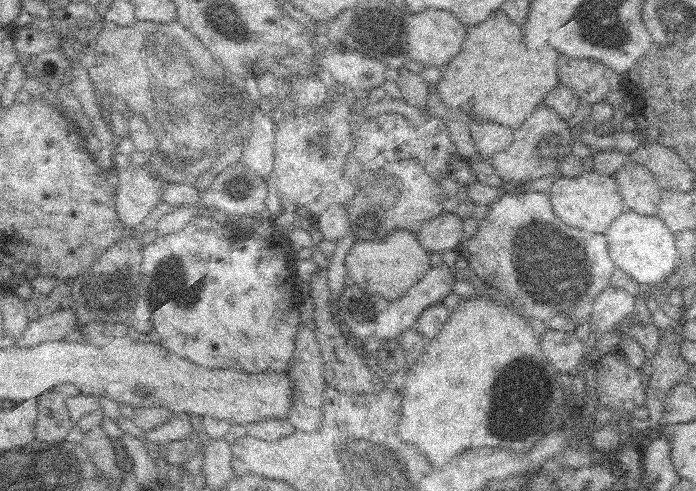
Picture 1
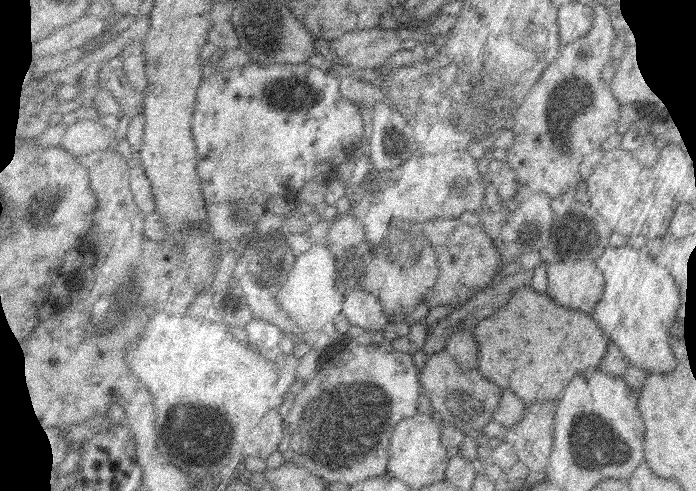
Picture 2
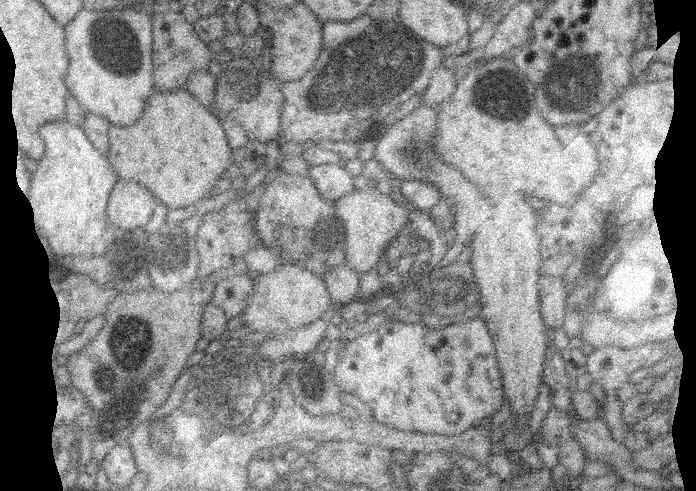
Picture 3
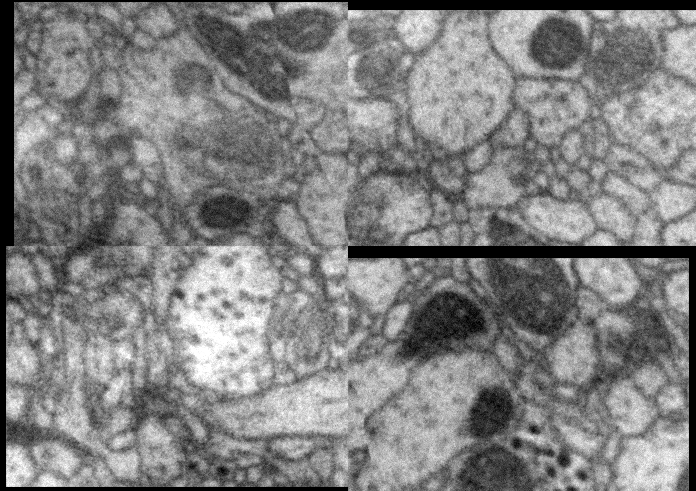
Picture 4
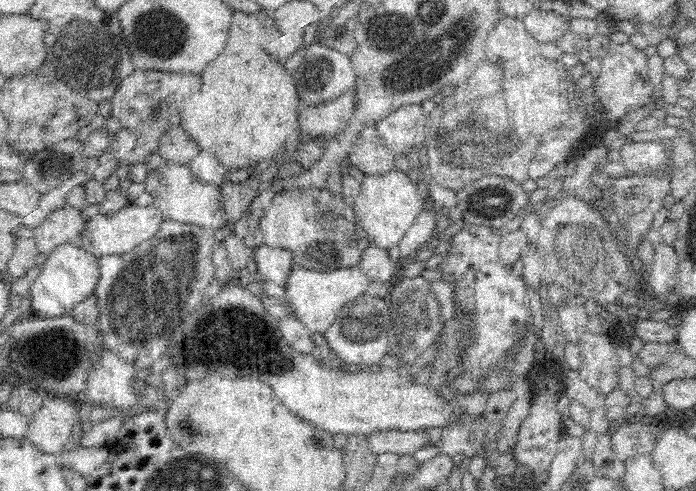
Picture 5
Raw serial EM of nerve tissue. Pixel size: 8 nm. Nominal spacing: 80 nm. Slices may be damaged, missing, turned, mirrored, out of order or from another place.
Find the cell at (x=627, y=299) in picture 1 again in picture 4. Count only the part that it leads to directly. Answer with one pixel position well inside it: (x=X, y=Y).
(x=575, y=359)

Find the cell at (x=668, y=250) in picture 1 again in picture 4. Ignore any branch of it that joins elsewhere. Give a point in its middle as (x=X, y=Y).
(x=600, y=266)

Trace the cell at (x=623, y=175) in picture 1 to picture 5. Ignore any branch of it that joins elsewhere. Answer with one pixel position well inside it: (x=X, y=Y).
(x=62, y=225)

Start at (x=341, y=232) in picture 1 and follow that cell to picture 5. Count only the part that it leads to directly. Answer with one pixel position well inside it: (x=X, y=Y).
(x=375, y=263)

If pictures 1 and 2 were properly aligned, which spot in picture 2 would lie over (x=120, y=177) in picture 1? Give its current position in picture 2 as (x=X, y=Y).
(x=390, y=37)

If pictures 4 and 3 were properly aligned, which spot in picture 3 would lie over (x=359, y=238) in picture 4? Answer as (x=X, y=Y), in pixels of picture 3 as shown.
(x=330, y=250)

